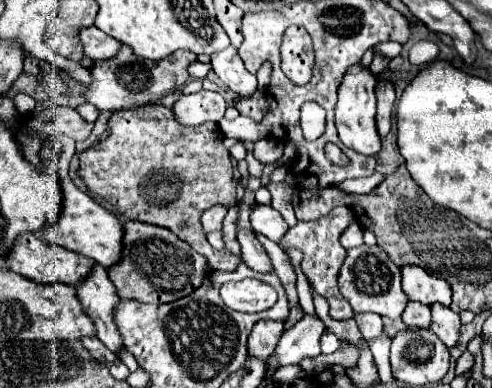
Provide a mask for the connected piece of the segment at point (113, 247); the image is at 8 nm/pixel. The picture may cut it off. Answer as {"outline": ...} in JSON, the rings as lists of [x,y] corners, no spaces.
{"outline":[[[62,136],[60,141],[63,144],[63,154],[59,158],[60,184],[63,186],[63,196],[65,196],[63,198],[63,212],[61,212],[59,222],[55,226],[51,226],[51,228],[45,228],[41,234],[51,244],[63,246],[63,248],[67,248],[71,252],[79,252],[79,254],[95,260],[99,266],[109,270],[113,264],[119,262],[119,256],[121,256],[123,224],[119,222],[117,214],[113,214],[111,210],[97,204],[87,192],[81,192],[79,188],[75,188],[75,184],[69,178],[68,169],[76,153],[76,142],[68,136]]]}

